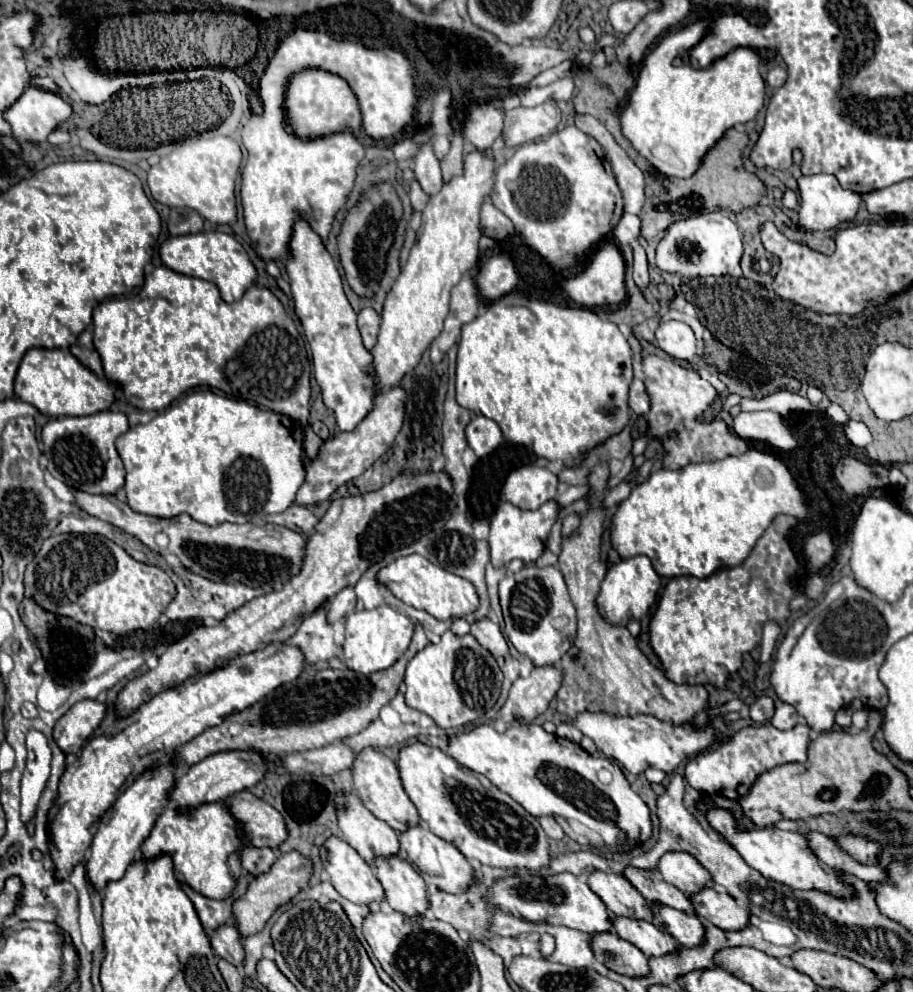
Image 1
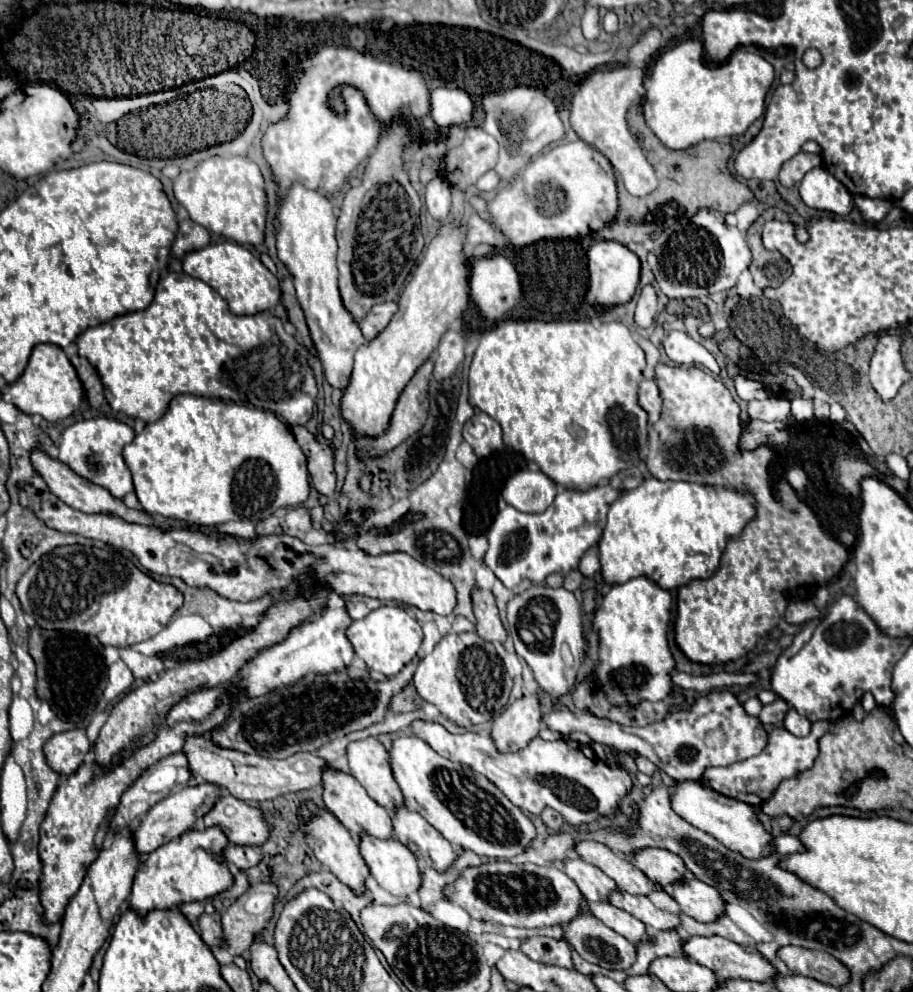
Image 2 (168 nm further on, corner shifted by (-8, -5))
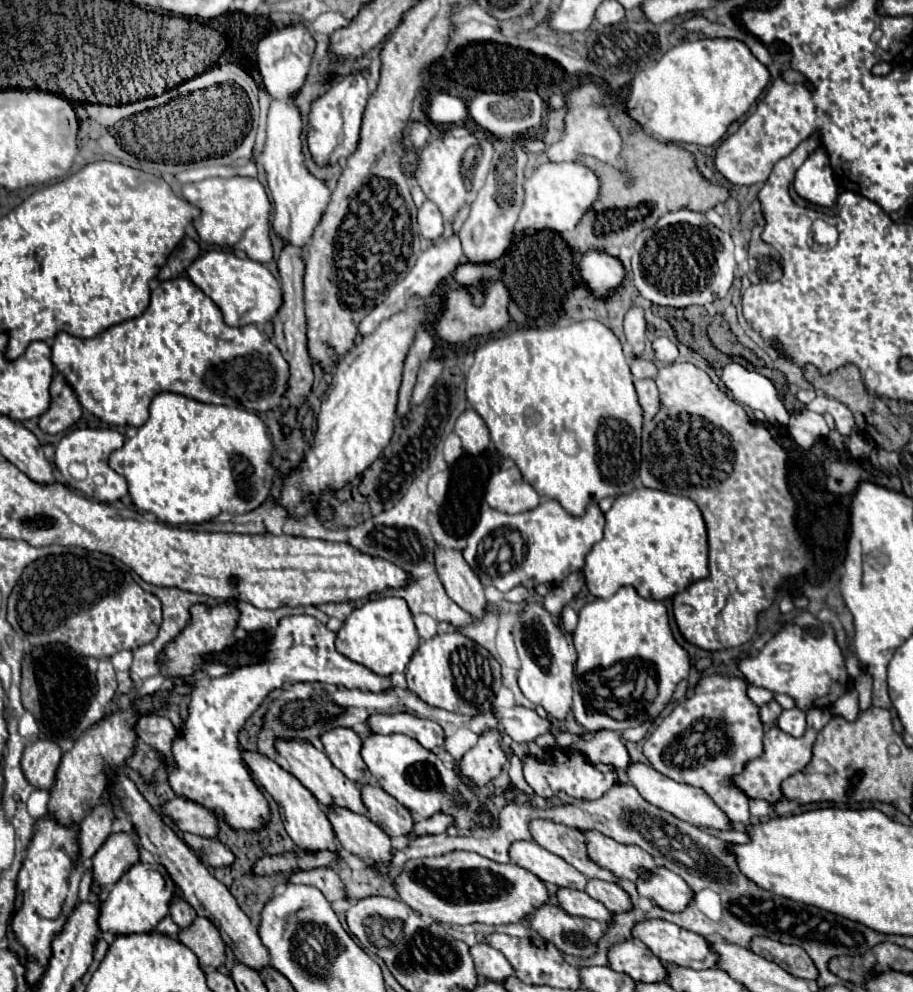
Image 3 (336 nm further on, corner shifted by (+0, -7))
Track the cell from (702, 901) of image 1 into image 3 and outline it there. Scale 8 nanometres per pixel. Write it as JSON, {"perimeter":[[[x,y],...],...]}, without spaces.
{"perimeter":[[[656,867],[648,875],[638,877],[636,889],[642,897],[650,899],[666,911],[684,911],[694,895],[688,883],[684,883],[680,875],[668,871],[666,867]]]}

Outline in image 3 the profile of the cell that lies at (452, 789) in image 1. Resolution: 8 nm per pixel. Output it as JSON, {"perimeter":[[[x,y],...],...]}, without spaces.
{"perimeter":[[[370,733],[362,741],[362,759],[372,777],[378,781],[378,785],[386,793],[390,793],[396,801],[400,801],[414,817],[426,819],[436,811],[444,811],[466,829],[472,829],[480,823],[490,823],[484,809],[478,813],[482,803],[478,801],[474,789],[468,783],[464,783],[464,779],[460,779],[456,771],[448,769],[436,755],[432,755],[432,751],[420,747],[416,739],[402,733],[392,735]]]}

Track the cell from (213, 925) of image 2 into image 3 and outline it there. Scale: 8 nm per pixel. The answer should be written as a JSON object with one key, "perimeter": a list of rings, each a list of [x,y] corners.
{"perimeter":[[[176,893],[170,901],[170,917],[178,927],[188,927],[196,919],[196,911],[182,899],[180,893]]]}

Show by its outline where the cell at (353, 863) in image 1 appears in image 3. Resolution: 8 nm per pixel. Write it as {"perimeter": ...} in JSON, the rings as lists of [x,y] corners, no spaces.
{"perimeter":[[[244,751],[242,759],[250,767],[254,781],[258,785],[262,785],[278,803],[280,813],[284,817],[284,827],[298,847],[328,847],[330,851],[338,851],[336,835],[332,835],[332,827],[328,823],[328,817],[324,815],[324,809],[320,807],[316,797],[292,773],[288,773],[274,759],[266,757],[258,751]]]}

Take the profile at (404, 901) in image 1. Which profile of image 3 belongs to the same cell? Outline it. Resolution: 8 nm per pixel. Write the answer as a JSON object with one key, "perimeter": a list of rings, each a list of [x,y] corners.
{"perimeter":[[[332,805],[328,807],[328,821],[342,849],[358,857],[372,857],[376,863],[390,863],[390,837],[376,823],[372,823],[368,815],[360,815],[346,807]]]}

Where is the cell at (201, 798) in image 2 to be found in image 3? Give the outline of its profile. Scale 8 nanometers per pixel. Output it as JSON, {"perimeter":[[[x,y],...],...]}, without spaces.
{"perimeter":[[[110,835],[104,845],[94,853],[90,875],[92,883],[100,889],[114,885],[134,863],[138,863],[138,847],[132,835]]]}

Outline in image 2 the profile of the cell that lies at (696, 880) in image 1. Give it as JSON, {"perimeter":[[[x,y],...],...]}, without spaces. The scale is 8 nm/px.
{"perimeter":[[[642,849],[632,857],[632,863],[662,887],[682,881],[688,875],[682,857],[666,849]]]}

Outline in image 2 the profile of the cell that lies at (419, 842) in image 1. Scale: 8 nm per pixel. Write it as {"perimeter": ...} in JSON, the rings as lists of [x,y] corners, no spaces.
{"perimeter":[[[400,807],[392,815],[392,823],[396,841],[406,845],[412,853],[428,857],[438,873],[450,869],[456,859],[456,851],[436,829],[432,829],[432,825],[428,825],[428,821],[424,821],[424,817],[408,807]]]}

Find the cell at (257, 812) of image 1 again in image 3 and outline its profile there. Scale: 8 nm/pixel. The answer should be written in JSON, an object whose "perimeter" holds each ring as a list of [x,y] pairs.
{"perimeter":[[[174,797],[160,805],[162,813],[170,817],[180,831],[188,831],[200,837],[214,837],[218,833],[218,819],[208,809],[198,803],[186,801],[182,797]]]}

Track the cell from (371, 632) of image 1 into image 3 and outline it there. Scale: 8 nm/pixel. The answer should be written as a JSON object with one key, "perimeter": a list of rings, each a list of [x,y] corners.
{"perimeter":[[[380,597],[370,599],[362,607],[356,607],[340,631],[336,633],[336,649],[350,661],[356,661],[378,675],[392,675],[404,671],[412,653],[420,645],[418,631],[414,627],[412,613],[404,599],[400,597]]]}

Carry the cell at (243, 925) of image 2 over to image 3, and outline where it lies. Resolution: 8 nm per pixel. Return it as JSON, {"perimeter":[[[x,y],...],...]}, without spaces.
{"perimeter":[[[196,917],[190,927],[178,933],[178,941],[196,953],[200,967],[224,965],[224,941],[206,917]]]}

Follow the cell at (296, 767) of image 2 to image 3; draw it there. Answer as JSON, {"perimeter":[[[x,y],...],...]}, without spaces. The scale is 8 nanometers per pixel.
{"perimeter":[[[158,713],[140,715],[136,721],[136,733],[144,743],[148,743],[156,751],[160,751],[168,763],[172,763],[170,747],[172,747],[172,739],[178,737],[178,731],[166,717],[162,717]]]}

